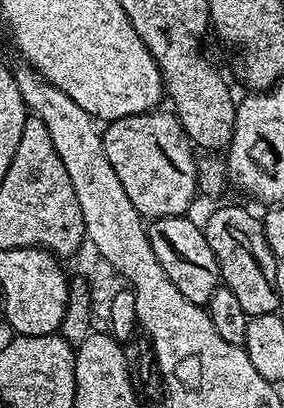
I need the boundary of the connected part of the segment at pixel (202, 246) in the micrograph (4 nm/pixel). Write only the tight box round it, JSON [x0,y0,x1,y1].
[147,214,221,307]

